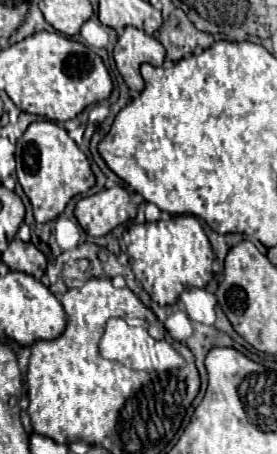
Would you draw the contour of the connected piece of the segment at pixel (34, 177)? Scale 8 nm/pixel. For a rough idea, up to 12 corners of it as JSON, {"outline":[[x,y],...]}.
{"outline":[[32,122],[16,174],[36,222],[58,218],[96,182],[62,126]]}

